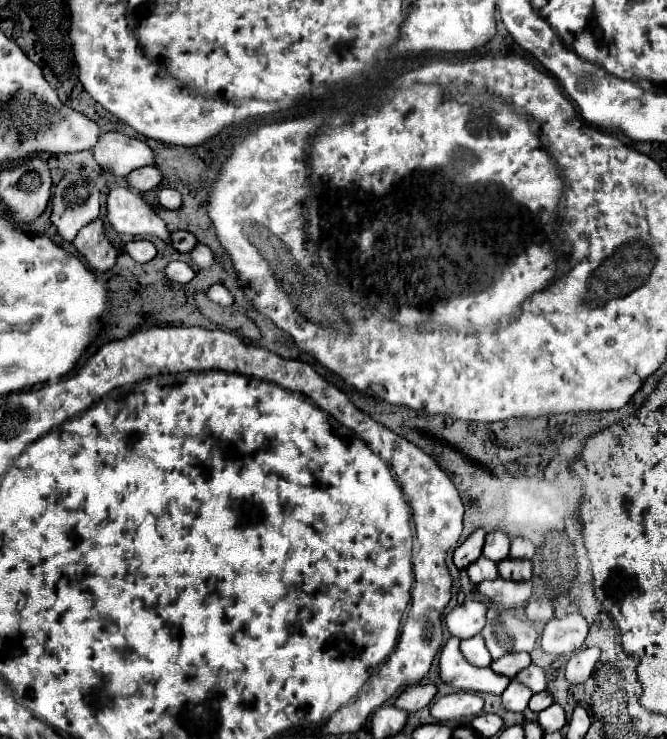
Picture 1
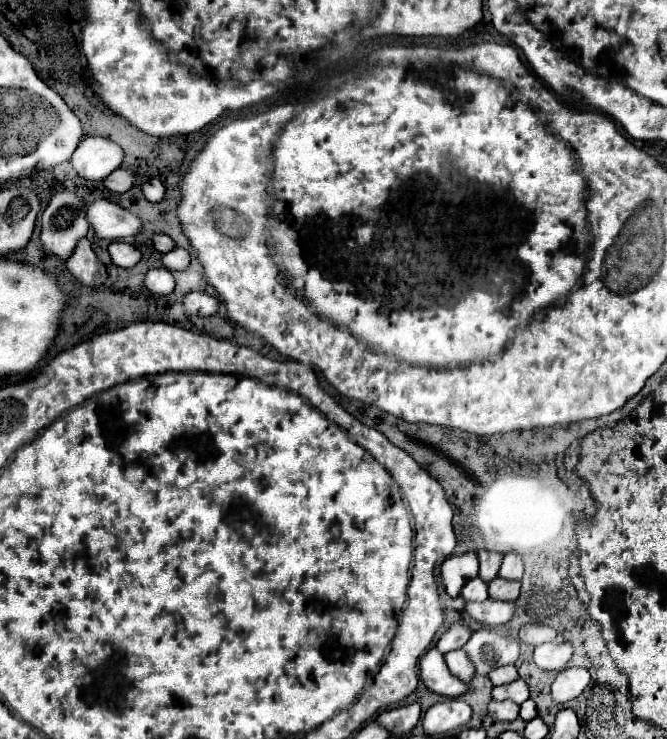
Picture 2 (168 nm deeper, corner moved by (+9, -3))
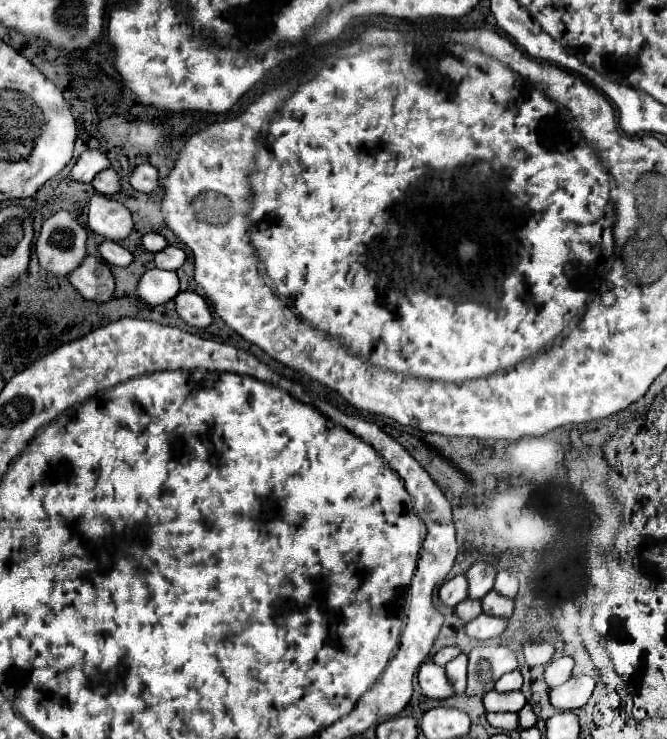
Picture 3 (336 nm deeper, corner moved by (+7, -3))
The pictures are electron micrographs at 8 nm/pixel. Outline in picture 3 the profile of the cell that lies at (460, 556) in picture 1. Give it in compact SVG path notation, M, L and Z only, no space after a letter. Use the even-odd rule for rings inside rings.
M465 572L457 574L451 580L445 580L439 588L439 600L445 606L457 606L461 600L467 598L467 578Z

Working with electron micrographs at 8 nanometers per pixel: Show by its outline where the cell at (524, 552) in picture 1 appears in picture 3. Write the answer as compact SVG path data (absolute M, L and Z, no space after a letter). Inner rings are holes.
M499 570L493 590L497 590L497 592L503 594L503 596L515 598L517 588L519 588L519 580L517 580L517 576L515 576L513 572L509 572L509 570Z

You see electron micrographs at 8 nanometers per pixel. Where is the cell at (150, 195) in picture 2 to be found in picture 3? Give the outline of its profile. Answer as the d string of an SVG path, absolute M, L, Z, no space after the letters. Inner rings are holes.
M141 164L135 168L133 176L131 176L131 186L139 192L155 192L159 188L159 174L157 174L157 168L153 168L151 164Z

